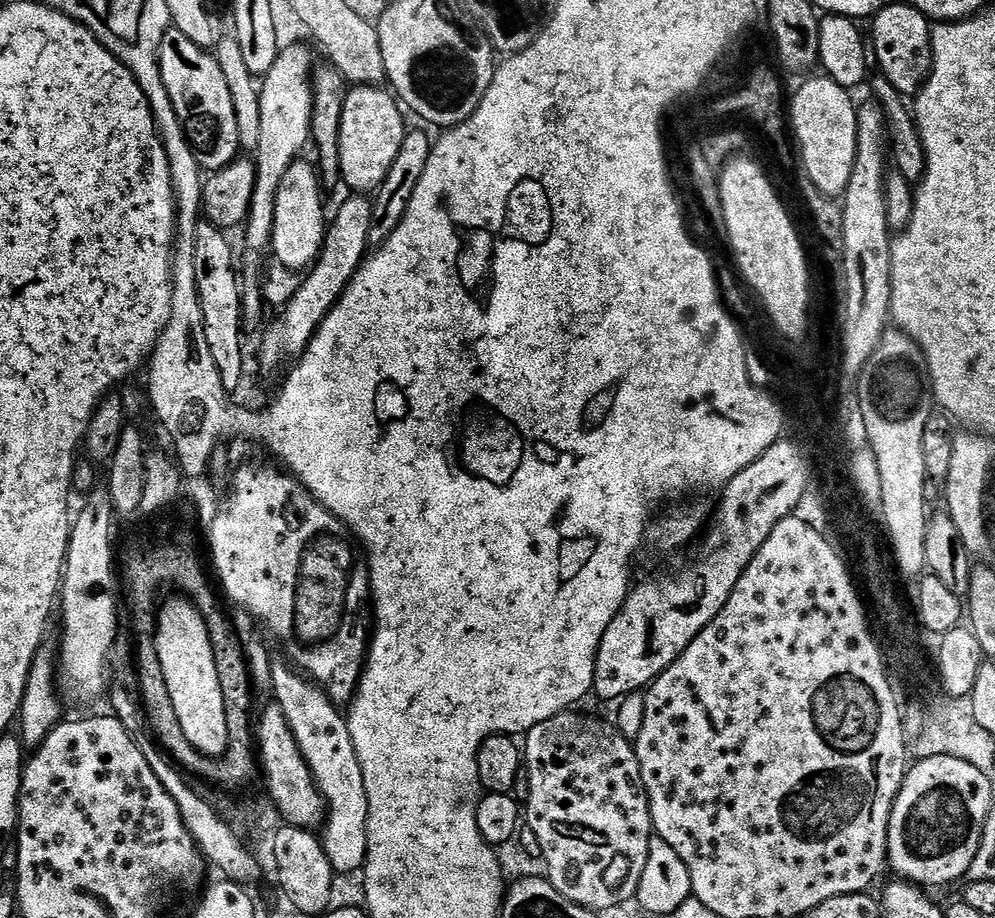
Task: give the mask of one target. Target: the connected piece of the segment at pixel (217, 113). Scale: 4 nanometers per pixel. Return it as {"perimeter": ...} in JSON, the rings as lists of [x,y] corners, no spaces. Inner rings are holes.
{"perimeter":[[[169,27],[168,33],[162,38],[162,82],[166,82],[170,102],[174,102],[174,110],[192,144],[200,167],[208,174],[221,172],[241,155],[236,100],[232,97],[232,88],[228,85],[228,76],[224,73],[223,66],[212,54],[190,42],[190,38],[186,38],[186,34],[182,34],[177,28]]]}

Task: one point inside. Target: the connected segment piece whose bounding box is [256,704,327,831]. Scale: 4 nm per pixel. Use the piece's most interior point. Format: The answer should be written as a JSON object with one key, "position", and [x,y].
{"position":[290,784]}

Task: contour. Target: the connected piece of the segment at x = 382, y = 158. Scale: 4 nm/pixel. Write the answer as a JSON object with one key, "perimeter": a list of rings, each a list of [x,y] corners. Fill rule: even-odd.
{"perimeter":[[[380,86],[353,87],[344,100],[344,108],[339,109],[340,175],[356,194],[372,194],[382,187],[390,166],[394,166],[394,158],[398,158],[398,150],[402,150],[405,113],[397,97],[384,90]]]}

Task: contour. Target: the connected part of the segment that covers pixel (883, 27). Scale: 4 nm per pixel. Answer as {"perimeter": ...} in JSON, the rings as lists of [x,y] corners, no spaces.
{"perimeter":[[[893,2],[871,17],[870,24],[870,48],[875,63],[877,60],[884,71],[881,72],[883,79],[891,82],[901,97],[915,97],[932,73],[932,28],[929,17],[917,8],[911,8],[906,2]]]}

